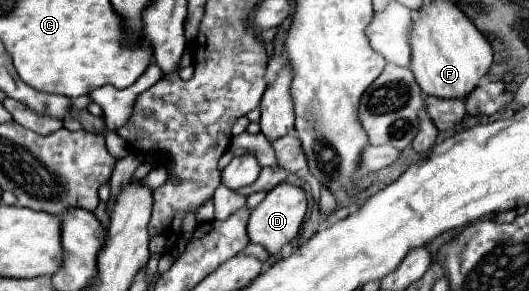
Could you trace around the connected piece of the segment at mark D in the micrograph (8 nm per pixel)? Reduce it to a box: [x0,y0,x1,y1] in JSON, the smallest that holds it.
[247,183,307,255]

